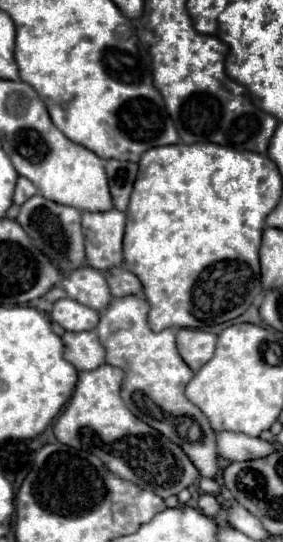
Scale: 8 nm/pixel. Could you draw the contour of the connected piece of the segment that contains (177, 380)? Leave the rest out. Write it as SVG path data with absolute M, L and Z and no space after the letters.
M140 296L116 298L110 302L106 310L100 312L100 322L96 326L96 332L98 332L102 346L106 348L106 364L122 368L126 372L122 380L122 400L130 408L130 412L138 416L142 422L146 422L148 426L152 426L154 430L158 430L160 434L164 434L168 440L178 444L186 452L186 456L190 456L200 476L214 480L218 476L218 450L214 448L216 432L212 430L206 416L190 400L186 400L186 394L184 394L186 384L194 378L194 372L186 368L186 362L182 360L182 356L178 356L174 330L168 328L158 334L152 332L148 326L148 312L150 312L150 304Z

